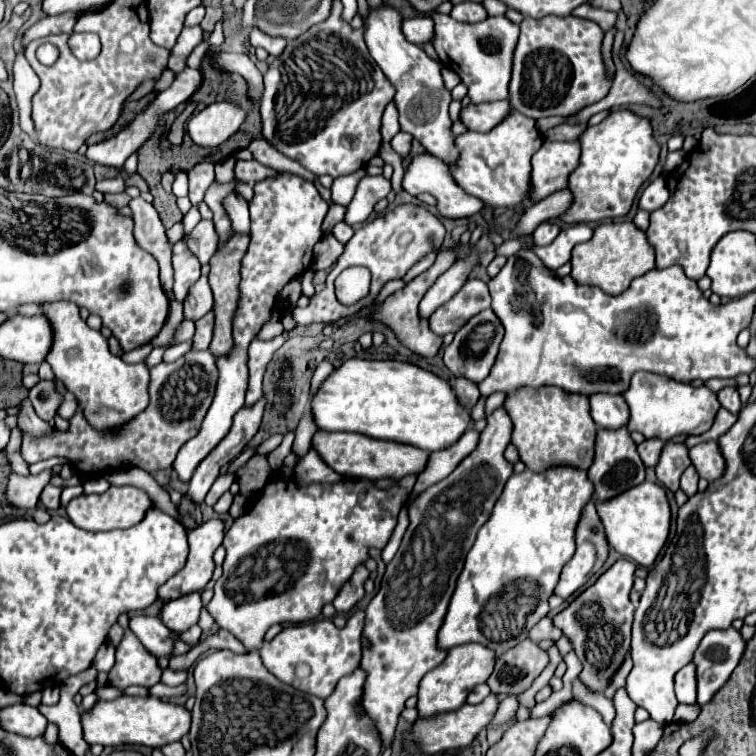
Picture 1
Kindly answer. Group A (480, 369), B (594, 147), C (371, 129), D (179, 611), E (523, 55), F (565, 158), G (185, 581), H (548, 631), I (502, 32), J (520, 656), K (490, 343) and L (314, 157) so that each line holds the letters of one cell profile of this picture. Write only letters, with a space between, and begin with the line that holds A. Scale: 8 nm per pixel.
A K
B
C L
D
E
F
G
H
I
J

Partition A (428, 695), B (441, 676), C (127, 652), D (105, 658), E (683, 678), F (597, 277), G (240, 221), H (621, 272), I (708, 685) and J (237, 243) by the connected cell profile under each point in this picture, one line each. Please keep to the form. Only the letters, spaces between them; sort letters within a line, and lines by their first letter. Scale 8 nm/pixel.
A B
C
D
E
F H
G
I
J

